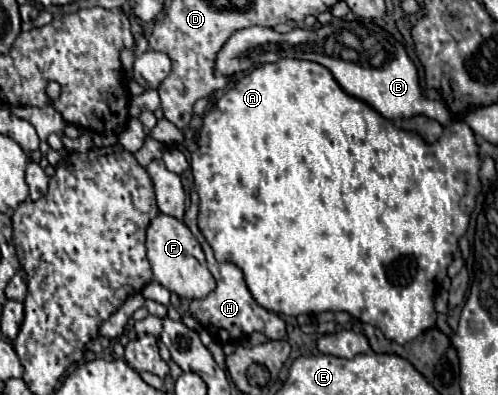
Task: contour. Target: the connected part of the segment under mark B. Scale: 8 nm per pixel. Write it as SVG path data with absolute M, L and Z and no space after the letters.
M333 18L331 24L325 24L321 28L295 28L287 34L279 34L263 26L249 26L231 34L231 38L223 44L223 50L219 50L215 58L215 74L239 76L249 72L253 64L277 62L281 58L311 60L329 68L347 94L365 100L387 120L423 114L443 126L452 122L450 111L443 101L423 96L417 68L405 52L403 44L399 44L387 30L379 28L373 22L349 22Z

